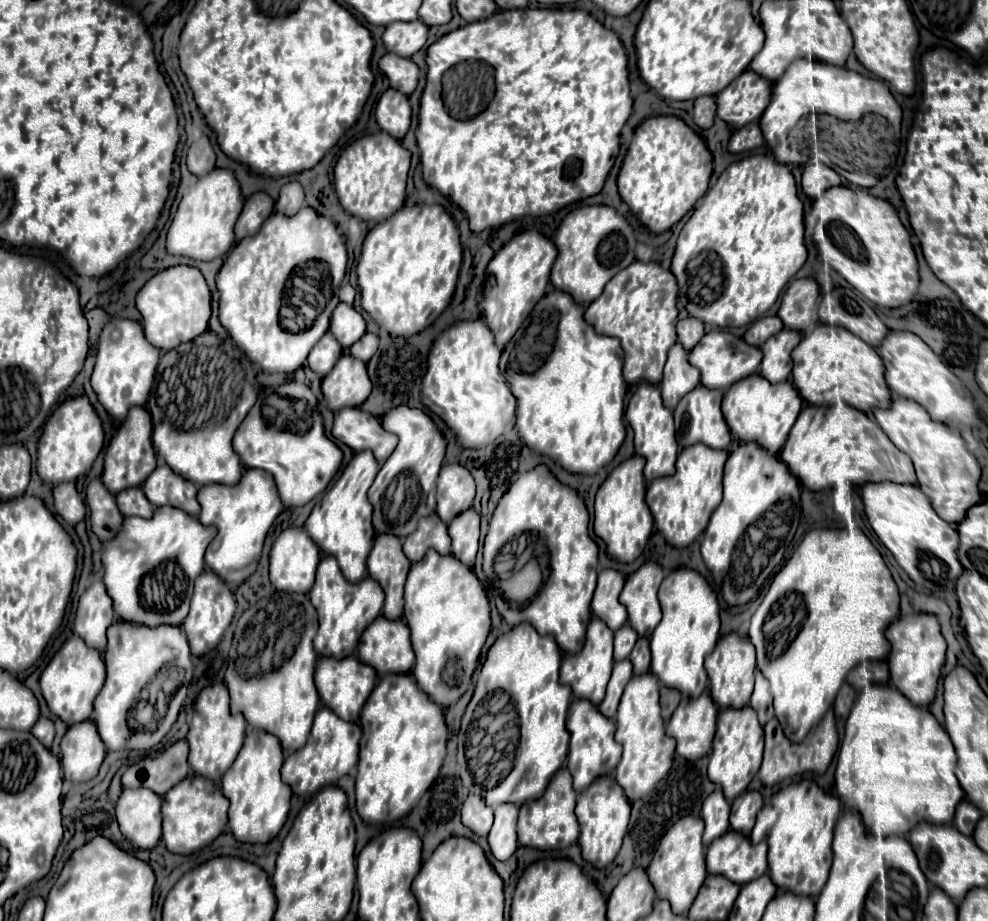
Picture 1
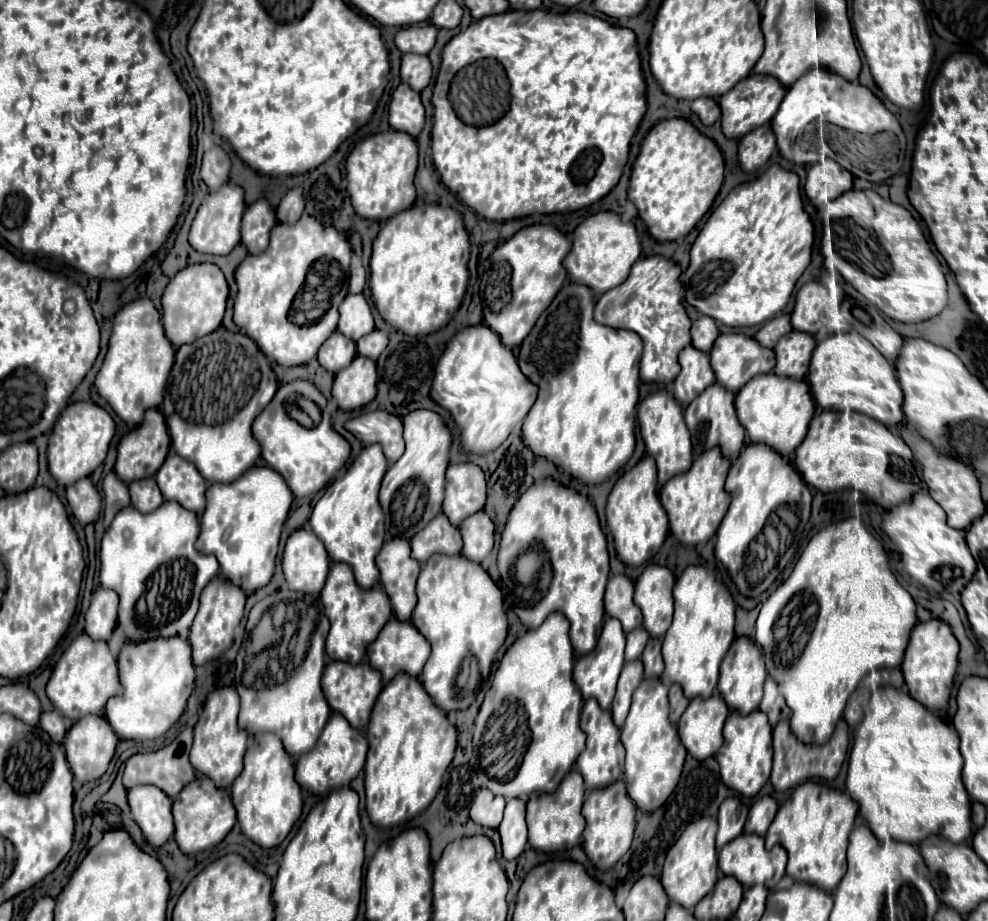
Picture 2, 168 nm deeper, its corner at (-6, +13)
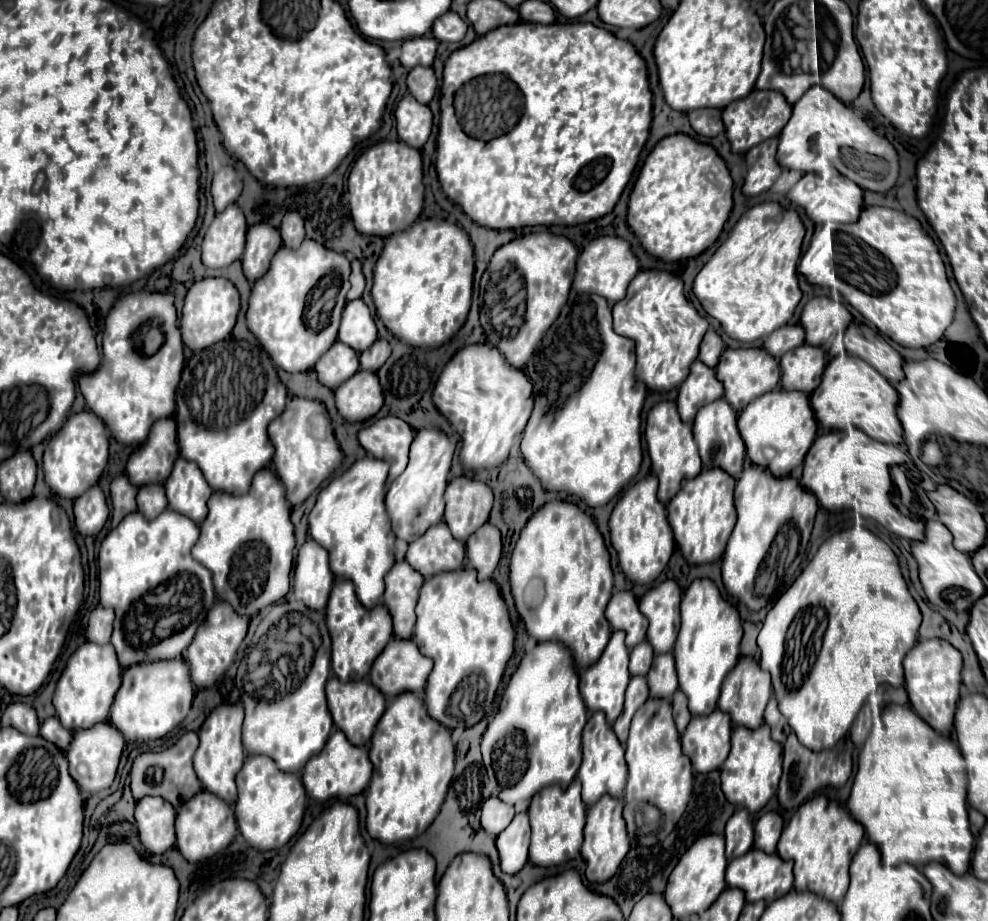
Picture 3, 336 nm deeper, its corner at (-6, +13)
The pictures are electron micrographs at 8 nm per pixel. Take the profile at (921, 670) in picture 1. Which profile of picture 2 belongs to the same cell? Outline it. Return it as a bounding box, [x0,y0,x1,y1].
[902,619,958,711]

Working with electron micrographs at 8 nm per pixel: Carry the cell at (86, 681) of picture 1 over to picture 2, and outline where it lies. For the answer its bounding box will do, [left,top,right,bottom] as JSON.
[46,633,120,721]

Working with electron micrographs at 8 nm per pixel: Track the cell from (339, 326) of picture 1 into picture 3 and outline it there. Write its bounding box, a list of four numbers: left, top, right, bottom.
[338,299,378,351]

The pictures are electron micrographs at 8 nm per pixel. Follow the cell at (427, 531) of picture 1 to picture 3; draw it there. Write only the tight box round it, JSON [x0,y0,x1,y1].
[406,521,464,577]

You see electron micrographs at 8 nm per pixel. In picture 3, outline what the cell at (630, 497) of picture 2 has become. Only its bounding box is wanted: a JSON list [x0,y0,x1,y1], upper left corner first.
[610,473,674,585]

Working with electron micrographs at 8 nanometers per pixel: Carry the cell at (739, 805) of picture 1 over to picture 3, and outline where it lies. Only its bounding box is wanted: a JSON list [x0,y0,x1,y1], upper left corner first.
[754,811,784,853]

